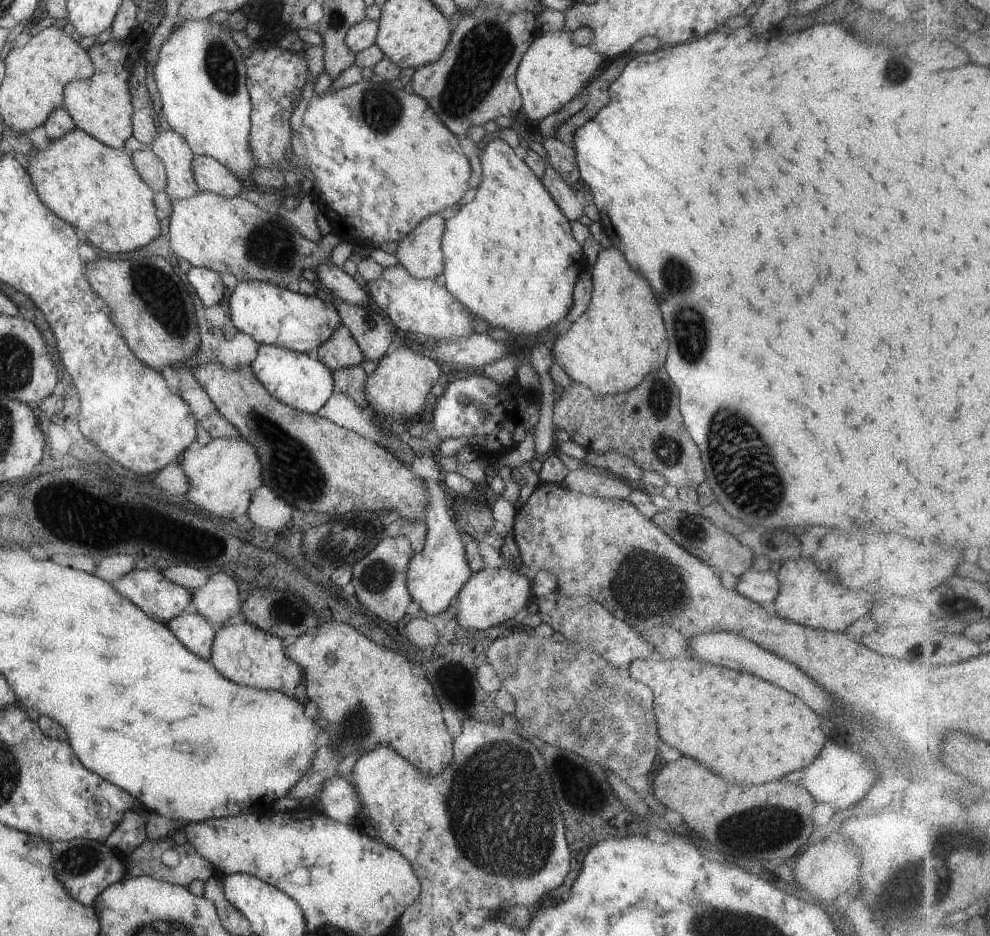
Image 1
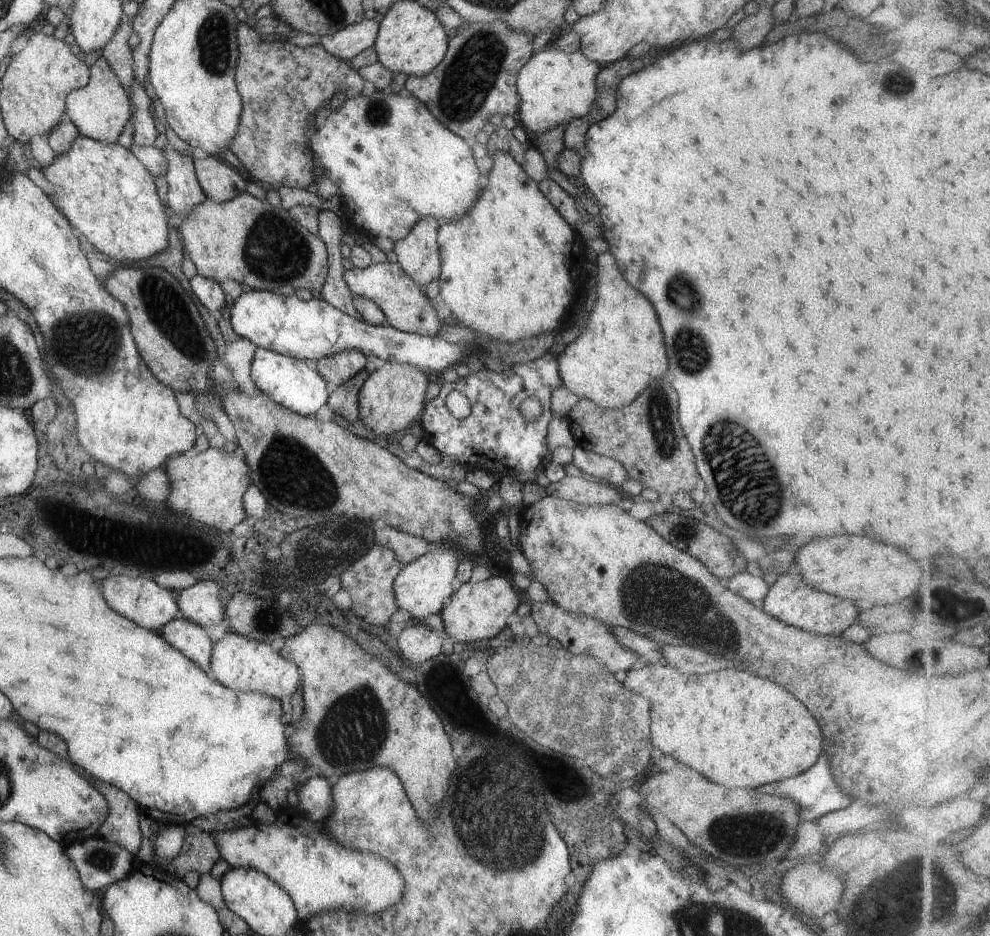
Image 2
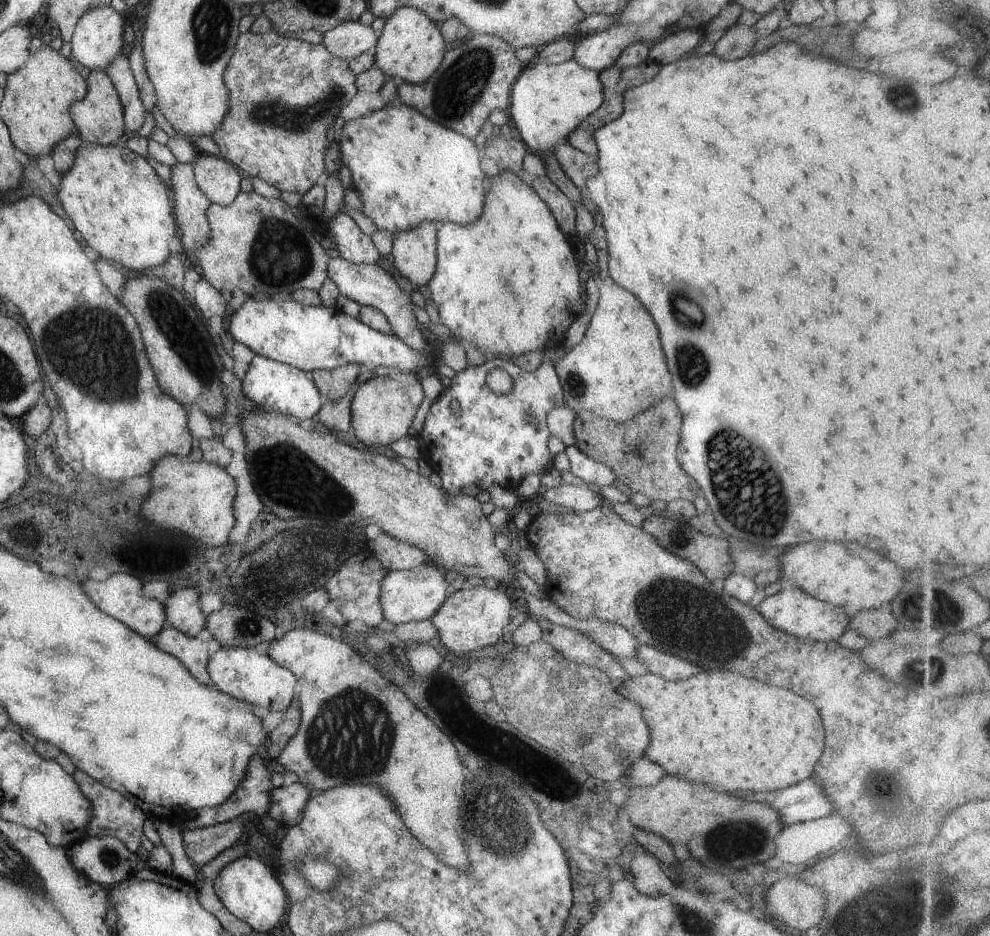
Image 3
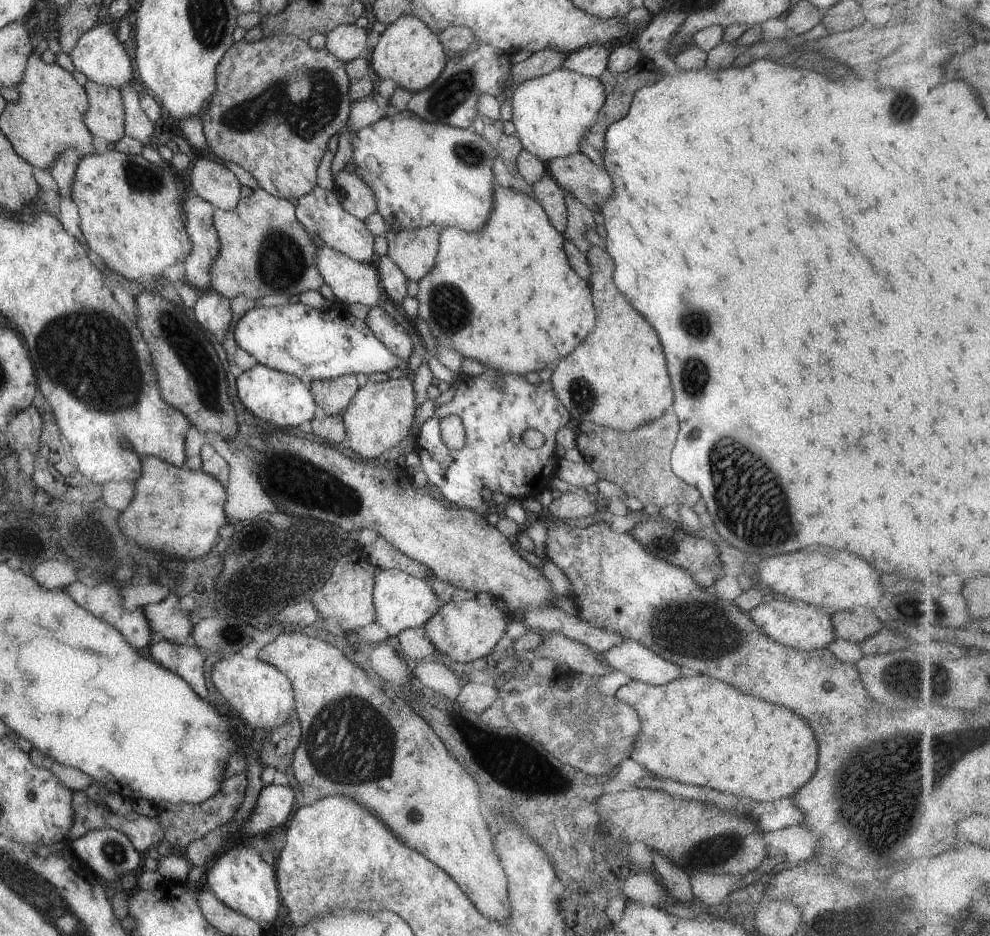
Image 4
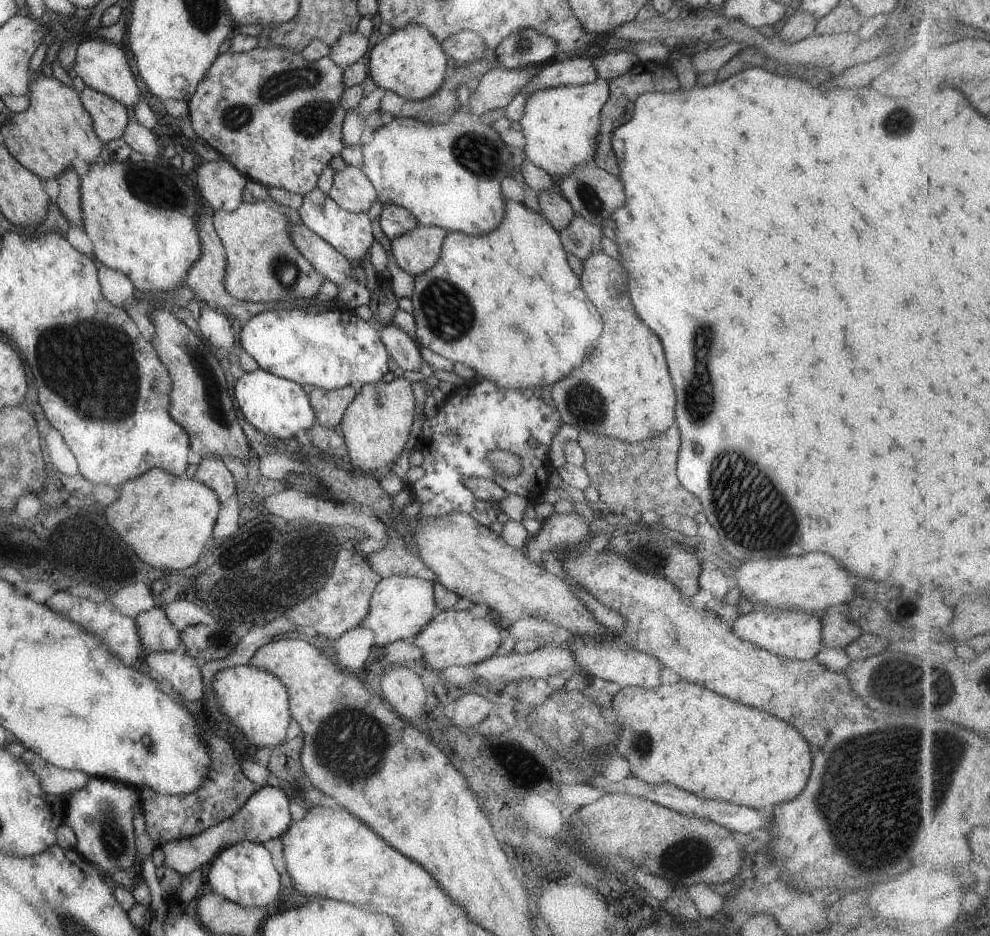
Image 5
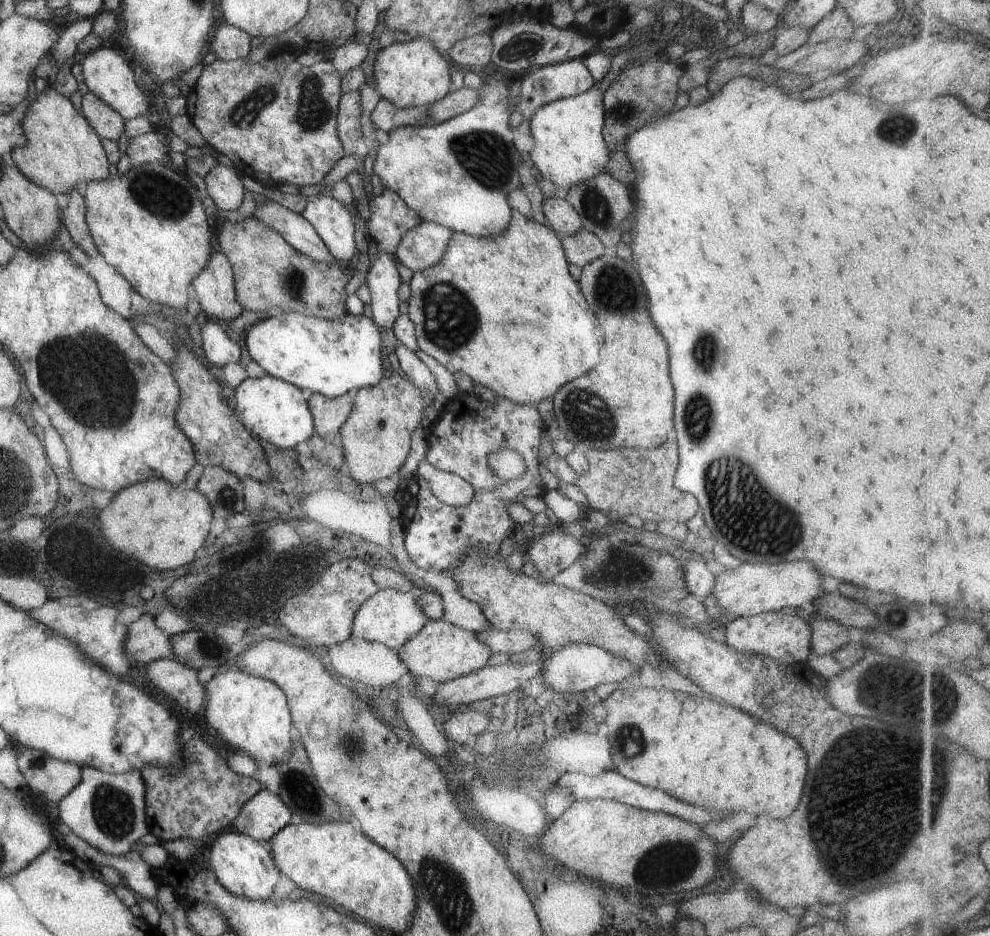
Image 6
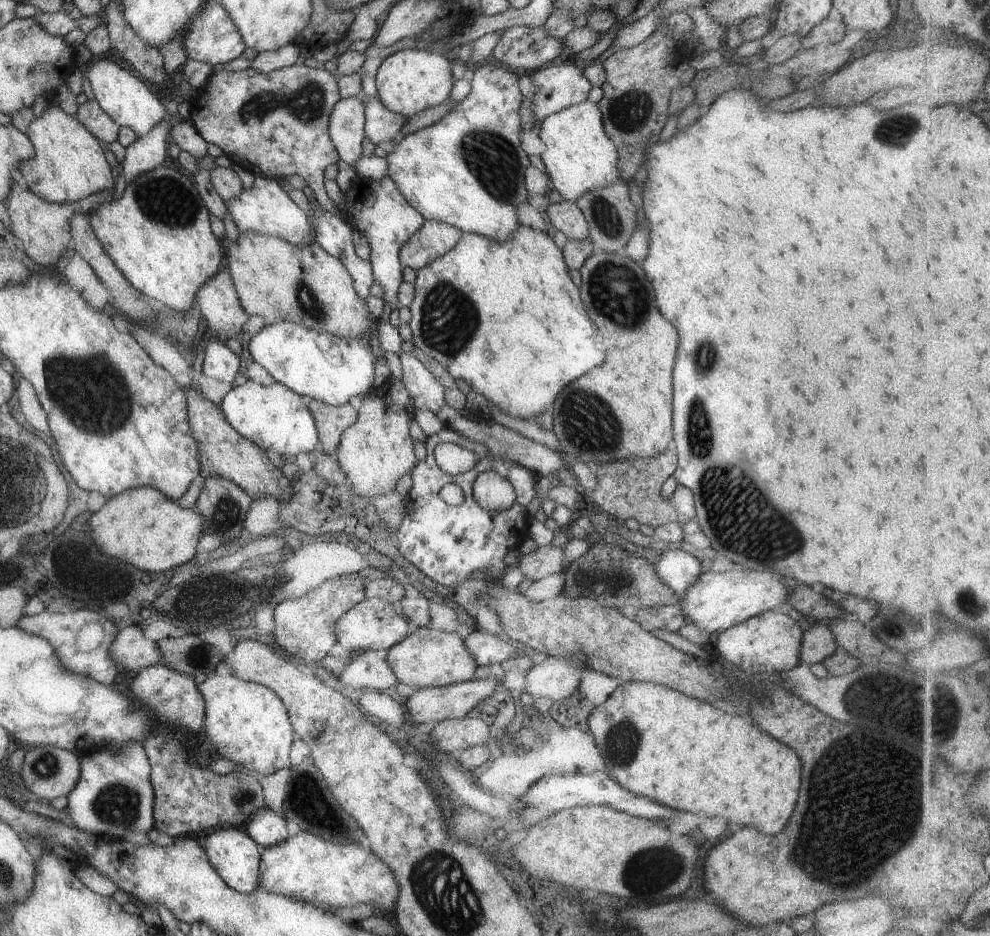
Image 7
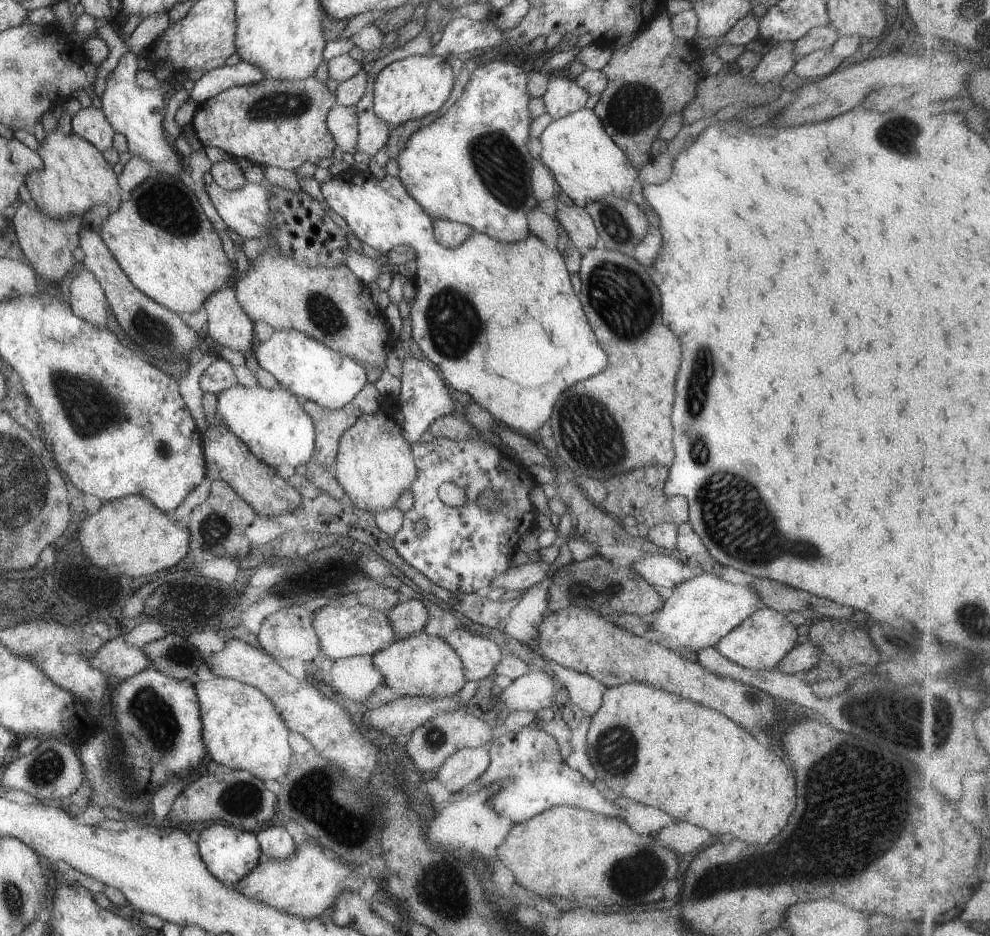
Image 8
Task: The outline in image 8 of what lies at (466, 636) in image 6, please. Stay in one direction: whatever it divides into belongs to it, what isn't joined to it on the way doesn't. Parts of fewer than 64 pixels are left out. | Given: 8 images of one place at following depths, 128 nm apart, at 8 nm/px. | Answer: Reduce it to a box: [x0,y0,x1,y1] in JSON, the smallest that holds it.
[373,633,465,696]

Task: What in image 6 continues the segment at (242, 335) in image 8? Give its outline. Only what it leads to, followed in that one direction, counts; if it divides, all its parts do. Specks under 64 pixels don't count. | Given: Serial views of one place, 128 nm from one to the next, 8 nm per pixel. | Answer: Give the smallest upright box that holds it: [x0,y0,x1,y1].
[190,251,243,322]

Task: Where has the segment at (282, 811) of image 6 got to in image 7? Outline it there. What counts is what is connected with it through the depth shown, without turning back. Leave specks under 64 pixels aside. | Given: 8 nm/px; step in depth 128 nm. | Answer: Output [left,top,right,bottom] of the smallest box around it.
[247,806,288,846]

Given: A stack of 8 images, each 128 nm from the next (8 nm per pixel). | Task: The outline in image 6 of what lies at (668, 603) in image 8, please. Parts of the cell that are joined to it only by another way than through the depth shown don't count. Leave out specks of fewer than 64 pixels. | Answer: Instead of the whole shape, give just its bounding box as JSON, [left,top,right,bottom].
[710,562,824,621]

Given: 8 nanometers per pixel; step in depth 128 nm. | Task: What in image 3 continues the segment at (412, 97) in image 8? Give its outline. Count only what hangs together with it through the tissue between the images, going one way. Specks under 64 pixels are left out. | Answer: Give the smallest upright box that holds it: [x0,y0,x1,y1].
[374,6,450,84]

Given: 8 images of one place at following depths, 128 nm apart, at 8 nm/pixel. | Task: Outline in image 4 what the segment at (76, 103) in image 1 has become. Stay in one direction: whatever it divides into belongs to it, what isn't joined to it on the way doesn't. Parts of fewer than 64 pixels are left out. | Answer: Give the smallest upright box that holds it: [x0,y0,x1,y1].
[82,81,124,142]

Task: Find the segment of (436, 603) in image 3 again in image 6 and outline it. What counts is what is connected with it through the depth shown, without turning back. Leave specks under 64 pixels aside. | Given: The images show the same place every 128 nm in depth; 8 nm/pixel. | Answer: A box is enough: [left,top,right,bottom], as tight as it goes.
[350,579,428,649]

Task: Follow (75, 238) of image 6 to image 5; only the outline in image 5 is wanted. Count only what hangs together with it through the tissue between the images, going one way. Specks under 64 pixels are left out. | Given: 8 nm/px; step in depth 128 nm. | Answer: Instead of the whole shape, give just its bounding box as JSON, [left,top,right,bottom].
[55,169,82,230]

